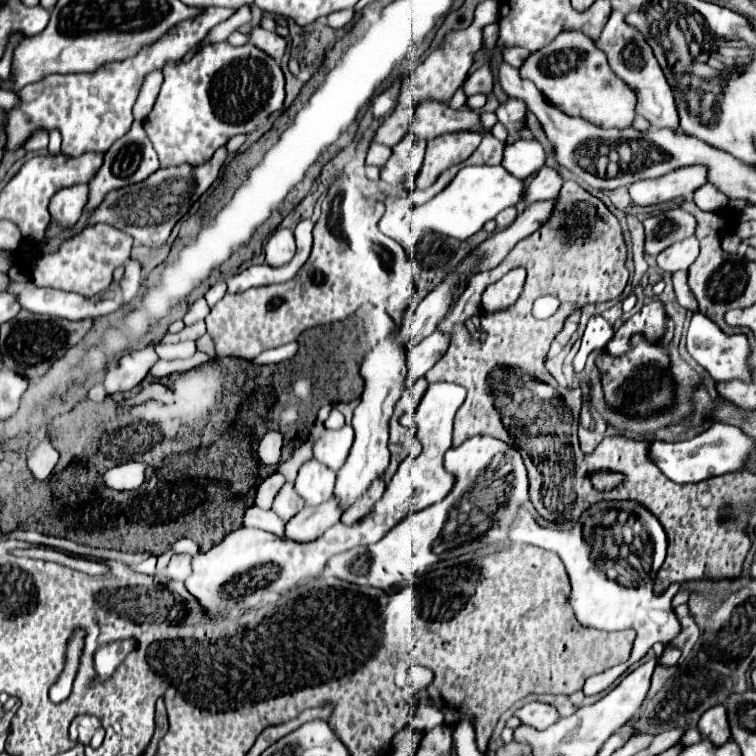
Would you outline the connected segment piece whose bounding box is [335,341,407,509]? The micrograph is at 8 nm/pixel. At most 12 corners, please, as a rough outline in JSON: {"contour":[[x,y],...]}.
{"contour":[[383,341],[361,365],[355,443],[337,471],[349,507],[389,465],[389,417],[405,349]]}

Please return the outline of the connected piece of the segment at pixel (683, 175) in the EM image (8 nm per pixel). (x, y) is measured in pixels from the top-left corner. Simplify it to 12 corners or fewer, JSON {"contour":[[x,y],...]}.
{"contour":[[689,165],[629,187],[635,205],[691,197],[707,181]]}

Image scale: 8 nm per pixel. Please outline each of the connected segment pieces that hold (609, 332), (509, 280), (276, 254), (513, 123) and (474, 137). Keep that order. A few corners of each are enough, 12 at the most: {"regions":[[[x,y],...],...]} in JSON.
{"regions":[[[591,315],[583,333],[581,349],[573,359],[573,371],[585,367],[591,351],[605,349],[613,327]],[[511,269],[485,289],[482,309],[513,305],[525,283],[525,269]],[[275,229],[265,245],[269,265],[285,265],[295,255],[289,229]],[[509,97],[495,111],[499,121],[507,125],[507,143],[517,141],[527,117],[527,105]],[[481,133],[441,135],[427,143],[425,163],[405,187],[427,189],[463,163]]]}

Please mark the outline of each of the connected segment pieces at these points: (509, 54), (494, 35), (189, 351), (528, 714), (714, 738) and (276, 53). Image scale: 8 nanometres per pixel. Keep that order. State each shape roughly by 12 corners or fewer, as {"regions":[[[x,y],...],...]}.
{"regions":[[[523,47],[501,49],[505,61],[519,69],[529,55]],[[491,23],[483,29],[483,45],[497,49],[499,23]],[[193,341],[159,345],[161,359],[185,359],[195,353]],[[531,701],[515,711],[523,725],[547,729],[559,719],[555,707]],[[715,705],[697,723],[715,747],[729,741],[725,707]],[[253,27],[247,33],[251,45],[273,59],[281,59],[285,39],[273,31]]]}

